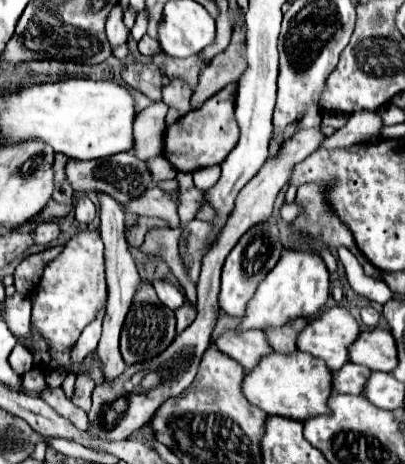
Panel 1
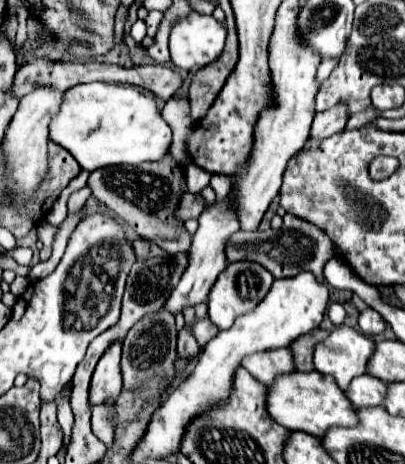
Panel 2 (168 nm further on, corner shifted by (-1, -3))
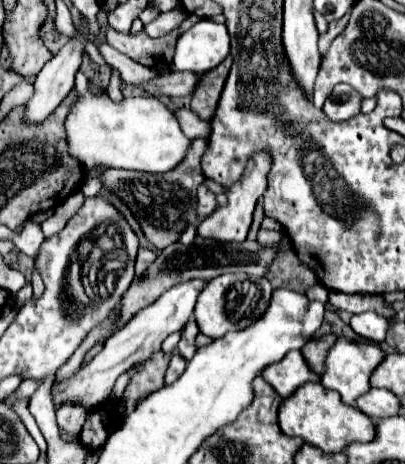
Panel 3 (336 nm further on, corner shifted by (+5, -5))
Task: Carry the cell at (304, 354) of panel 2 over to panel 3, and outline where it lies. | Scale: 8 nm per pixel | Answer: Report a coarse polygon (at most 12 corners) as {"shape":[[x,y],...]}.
{"shape":[[337,336],[313,338],[301,348],[315,374],[325,372],[325,352]]}

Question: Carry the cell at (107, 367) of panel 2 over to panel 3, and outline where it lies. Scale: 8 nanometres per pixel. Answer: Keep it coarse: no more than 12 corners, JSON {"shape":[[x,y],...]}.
{"shape":[[75,404],[57,410],[59,430],[69,436],[81,432],[89,410]]}

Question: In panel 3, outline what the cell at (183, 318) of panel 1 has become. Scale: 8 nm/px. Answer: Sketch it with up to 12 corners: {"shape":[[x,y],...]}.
{"shape":[[173,352],[165,384],[173,384],[185,370],[185,360]]}

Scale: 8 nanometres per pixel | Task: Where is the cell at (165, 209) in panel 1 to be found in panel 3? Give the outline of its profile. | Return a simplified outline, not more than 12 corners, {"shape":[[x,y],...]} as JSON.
{"shape":[[205,184],[199,186],[199,220],[217,208],[217,198]]}

